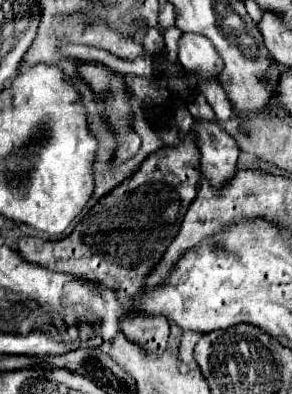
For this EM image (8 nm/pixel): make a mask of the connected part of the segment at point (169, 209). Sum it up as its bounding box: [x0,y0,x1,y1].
[21,136,201,306]

